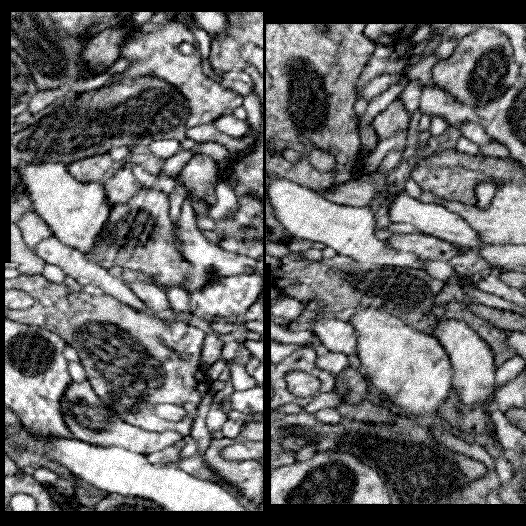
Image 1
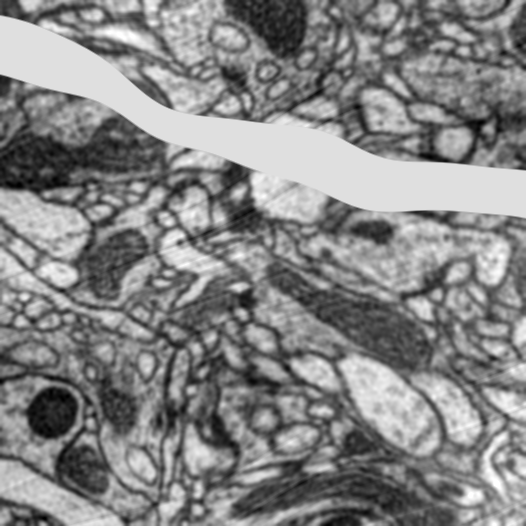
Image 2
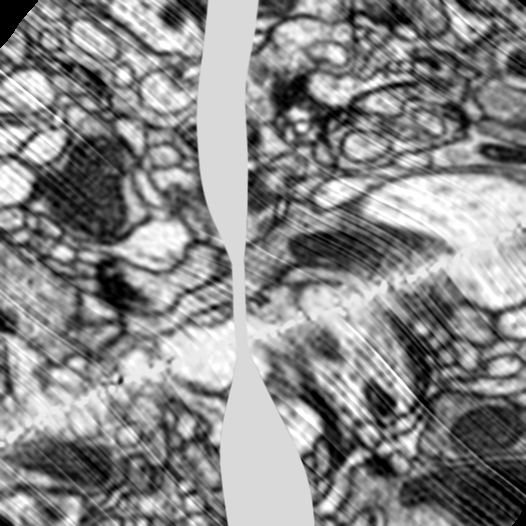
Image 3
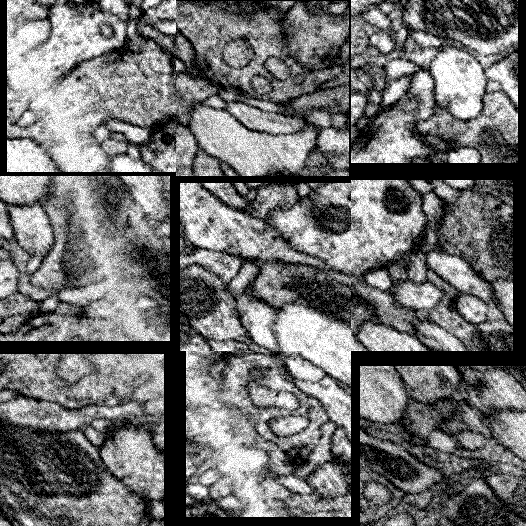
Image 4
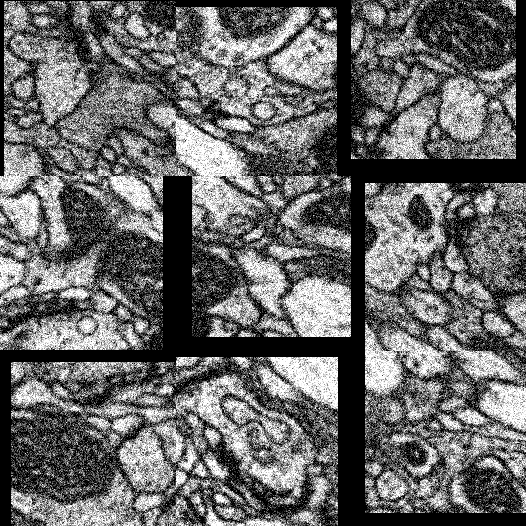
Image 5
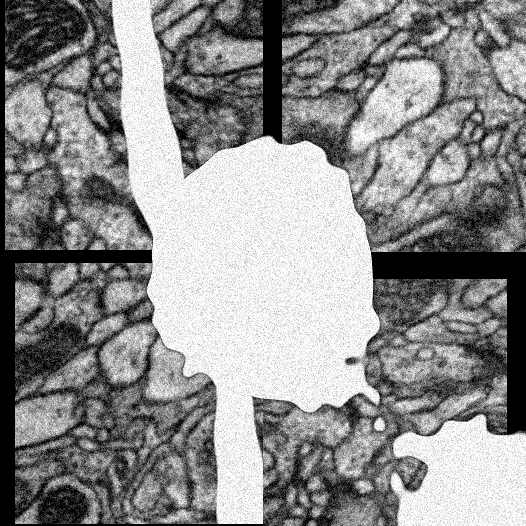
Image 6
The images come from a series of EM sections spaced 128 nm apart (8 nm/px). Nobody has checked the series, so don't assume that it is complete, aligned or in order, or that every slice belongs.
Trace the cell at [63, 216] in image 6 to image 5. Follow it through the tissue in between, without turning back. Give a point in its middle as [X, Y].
[464, 197]

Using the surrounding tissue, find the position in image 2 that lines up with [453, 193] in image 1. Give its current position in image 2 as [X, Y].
[458, 102]

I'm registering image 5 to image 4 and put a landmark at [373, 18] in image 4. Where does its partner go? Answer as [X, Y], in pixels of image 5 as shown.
[382, 25]

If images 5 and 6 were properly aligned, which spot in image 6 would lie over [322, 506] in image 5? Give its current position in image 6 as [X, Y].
[179, 493]

